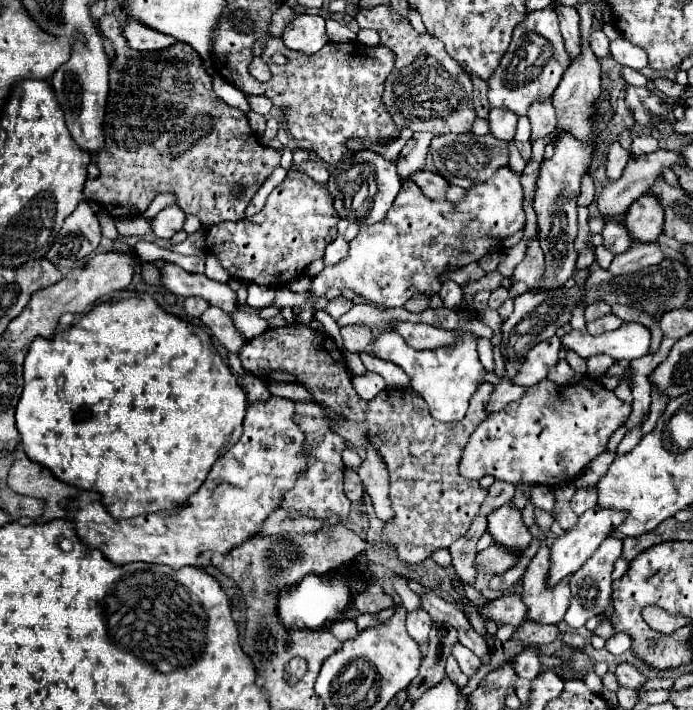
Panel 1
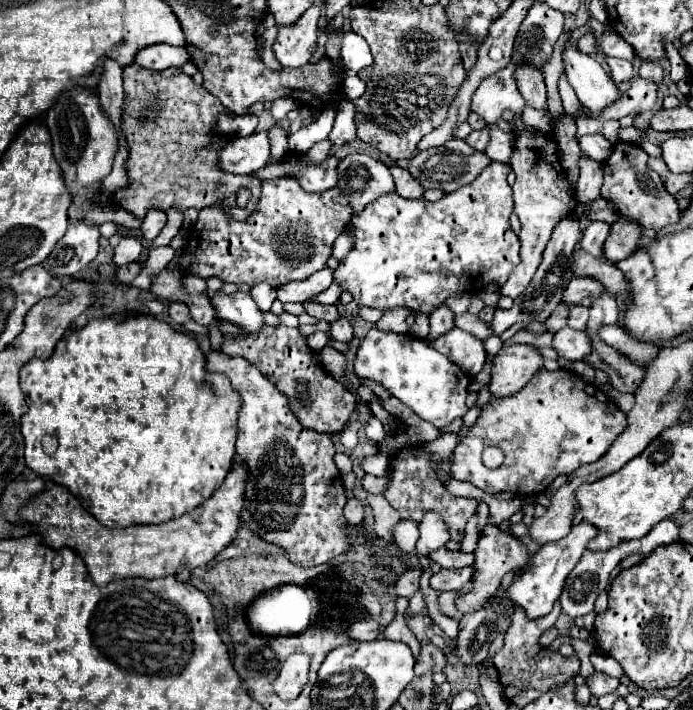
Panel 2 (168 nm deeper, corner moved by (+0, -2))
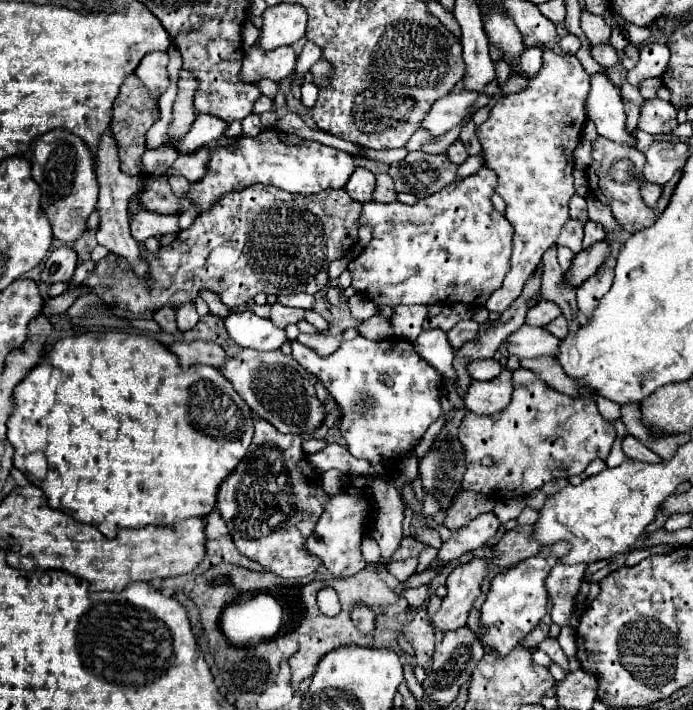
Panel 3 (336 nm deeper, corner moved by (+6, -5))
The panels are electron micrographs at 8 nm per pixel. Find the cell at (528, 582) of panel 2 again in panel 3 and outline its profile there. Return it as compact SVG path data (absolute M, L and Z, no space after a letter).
M555 542L549 546L543 546L537 556L531 556L517 566L497 574L491 582L491 588L487 592L487 600L481 606L481 622L485 626L485 632L479 634L483 646L495 648L501 656L511 652L519 640L523 640L547 614L547 590L545 580L547 572L571 550L571 544L567 542Z

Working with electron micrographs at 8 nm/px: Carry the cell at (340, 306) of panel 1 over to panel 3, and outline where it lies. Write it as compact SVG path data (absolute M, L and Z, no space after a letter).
M275 302L271 306L271 320L275 322L275 326L279 328L287 328L289 324L297 324L299 320L305 320L307 310L305 308L291 308L291 306L281 306L279 302Z

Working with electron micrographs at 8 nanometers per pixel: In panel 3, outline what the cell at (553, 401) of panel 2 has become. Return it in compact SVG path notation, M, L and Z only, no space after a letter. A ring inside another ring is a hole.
M517 368L513 382L513 398L505 410L491 416L473 416L469 412L459 426L467 466L463 490L473 490L493 500L525 498L545 482L581 474L595 458L605 460L609 456L617 430L599 414L595 400L561 394L527 368ZM485 454L495 460L491 468L481 466Z

